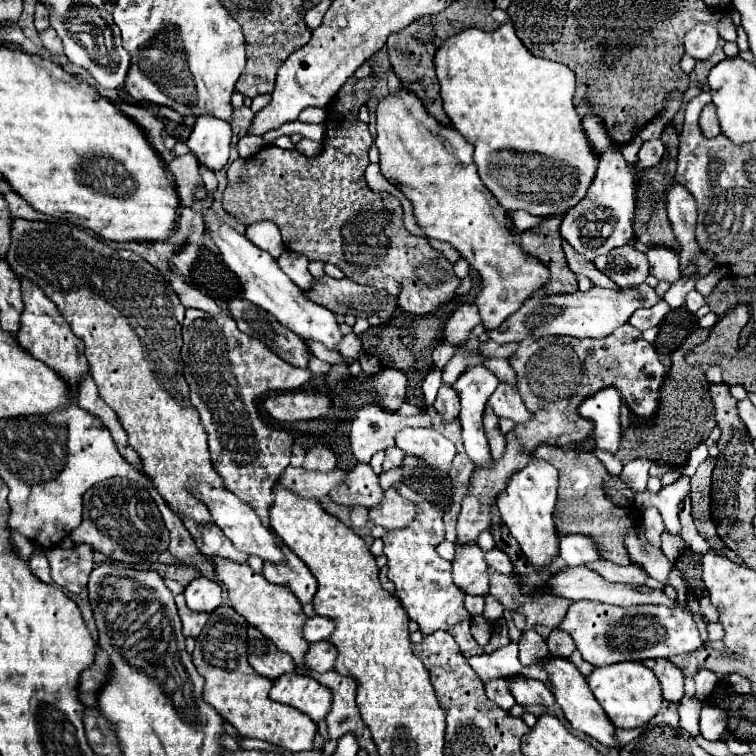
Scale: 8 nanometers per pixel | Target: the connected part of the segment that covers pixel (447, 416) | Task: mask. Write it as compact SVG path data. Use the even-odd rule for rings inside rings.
M441 386L437 400L433 402L433 408L439 416L443 416L445 422L451 422L459 414L459 398L457 392L451 386Z

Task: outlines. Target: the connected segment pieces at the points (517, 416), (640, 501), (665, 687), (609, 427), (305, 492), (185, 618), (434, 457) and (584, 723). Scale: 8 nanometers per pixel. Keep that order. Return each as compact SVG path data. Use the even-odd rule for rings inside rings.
M499 384L489 398L489 406L495 410L497 416L511 418L517 424L527 422L531 418L531 412L525 408L517 388L511 384Z
M681 476L677 482L661 488L659 492L637 492L635 494L635 506L643 506L643 504L653 504L655 508L659 508L663 522L665 522L665 532L669 534L679 534L681 526L677 522L677 510L679 510L679 502L683 500L683 496L689 494L689 478Z
M665 658L649 660L649 662L643 662L643 664L647 668L651 668L655 672L655 676L659 678L663 698L667 702L679 702L683 698L683 674L675 664L671 664Z
M613 388L599 390L597 394L589 396L579 412L583 418L593 420L593 436L597 448L607 452L617 452L621 440L621 422L619 422L619 406L621 394Z
M287 466L279 474L277 482L281 482L281 486L285 486L287 490L293 490L293 494L299 494L299 498L321 498L331 488L341 486L343 478L345 478L345 470L339 468L321 474L321 472L307 472L303 468Z
M177 594L175 596L175 604L177 604L177 610L179 610L179 616L181 616L181 622L183 622L183 634L185 638L197 638L203 630L203 626L207 624L209 616L207 614L201 614L201 612L193 612L187 608L185 604L185 596L183 594Z
M405 428L395 434L395 446L405 454L423 458L427 464L437 466L443 474L449 474L455 456L455 446L449 438L437 430L427 428Z
M549 656L549 660L545 660L545 662L541 662L541 664L543 664L543 668L549 672L549 676L551 676L551 682L553 682L553 688L555 688L553 696L555 696L557 704L561 706L561 710L563 710L567 722L569 722L575 730L589 734L591 738L595 738L595 740L601 742L603 746L621 750L621 744L619 744L617 738L615 738L615 726L613 726L613 722L609 722L609 716L605 714L605 710L601 710L599 702L593 698L593 692L589 690L589 686L587 686L587 682L585 682L585 678L581 676L581 672L579 672L567 658Z

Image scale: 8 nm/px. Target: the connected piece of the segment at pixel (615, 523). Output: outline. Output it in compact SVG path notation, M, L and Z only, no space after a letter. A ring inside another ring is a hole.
M539 446L535 450L535 458L553 464L559 470L559 492L553 512L557 534L585 534L593 538L593 542L597 542L601 550L605 550L605 560L611 560L615 564L631 564L627 548L623 544L623 534L627 528L635 526L635 518L631 514L631 508L621 508L609 496L605 496L605 466L589 452L563 450L555 446Z

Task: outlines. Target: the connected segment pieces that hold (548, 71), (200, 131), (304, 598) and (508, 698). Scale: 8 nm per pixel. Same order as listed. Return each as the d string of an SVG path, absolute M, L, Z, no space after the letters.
M507 20L503 24L499 24L497 30L493 32L483 32L483 30L475 30L475 28L467 28L455 36L451 36L449 40L443 42L441 50L437 50L435 54L435 72L437 72L437 80L441 86L441 98L443 98L443 108L453 124L455 130L459 130L465 138L469 138L469 142L475 146L475 164L479 168L479 176L483 180L483 184L495 194L495 198L501 202L501 206L505 210L527 210L533 216L551 216L551 214L565 214L569 208L573 208L577 202L581 202L587 194L589 184L595 178L595 170L599 164L599 156L591 150L583 130L581 130L581 118L575 110L573 104L573 92L575 92L575 74L559 62L553 60L545 60L545 58L537 58L533 56L523 42L517 38L513 24Z
M205 114L197 118L191 136L187 140L187 146L191 154L197 158L199 166L217 172L229 160L229 142L231 142L231 124Z
M277 538L277 544L283 548L285 554L285 562L265 562L263 568L263 576L271 582L271 584L279 584L289 588L303 604L311 602L311 598L315 596L317 590L317 580L313 578L311 570L305 566L305 562L301 562L301 558L297 558L283 542L281 538Z
M503 678L487 682L485 684L485 694L487 694L489 700L493 700L497 706L501 706L505 710L509 710L515 704L515 698L509 692L509 682L503 680Z

